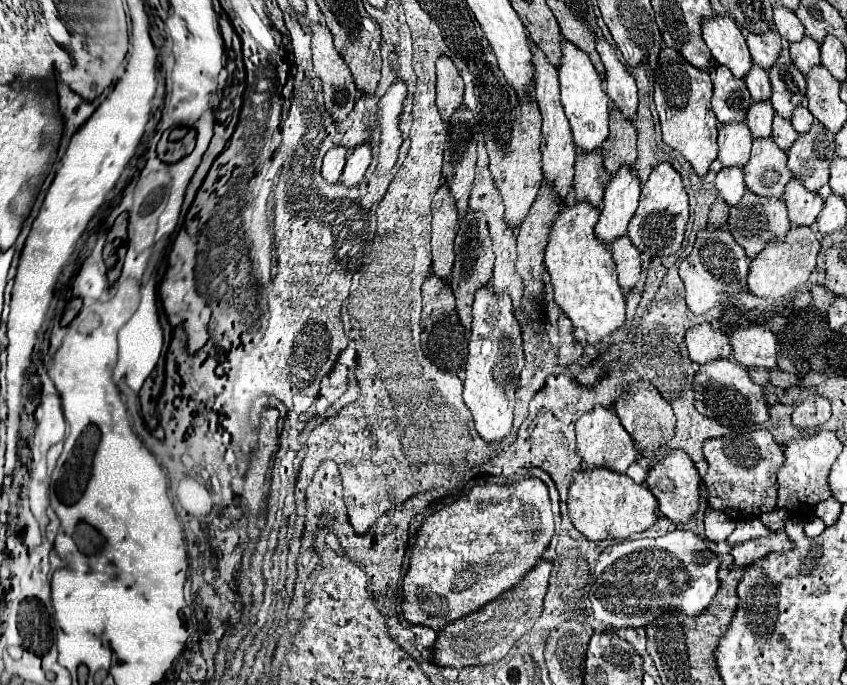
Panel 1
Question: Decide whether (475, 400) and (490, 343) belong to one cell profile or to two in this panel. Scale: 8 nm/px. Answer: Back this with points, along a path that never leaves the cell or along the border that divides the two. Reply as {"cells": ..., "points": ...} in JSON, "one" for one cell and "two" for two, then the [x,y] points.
{"cells":"one","points":[[484,372]]}

